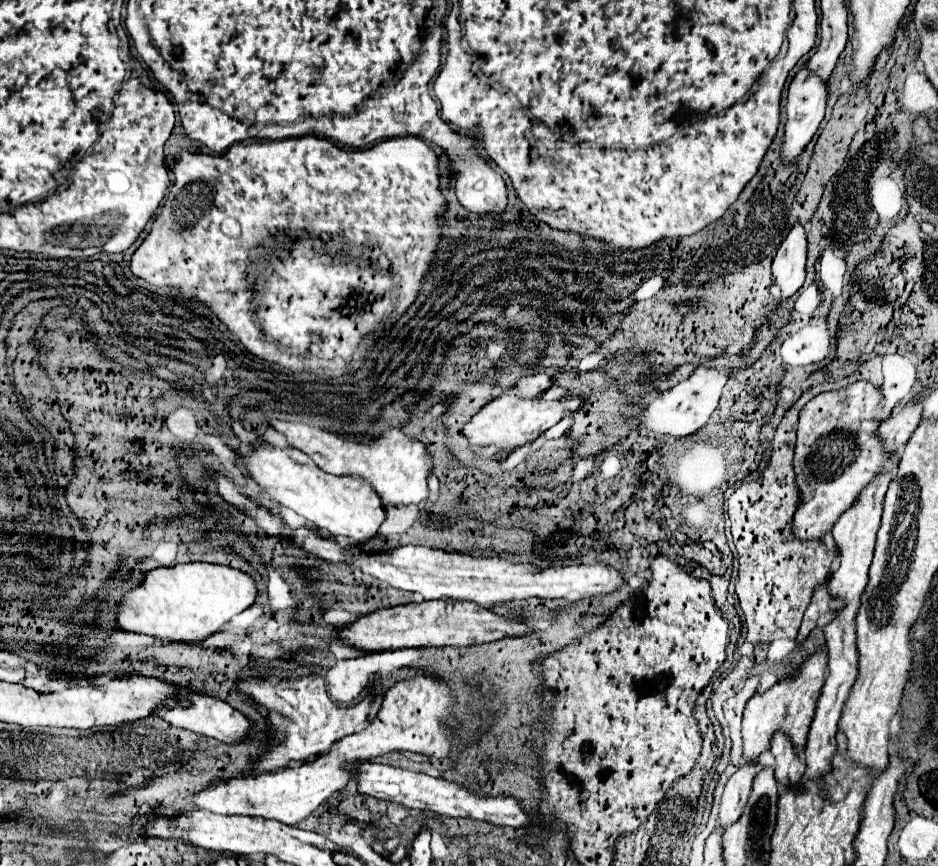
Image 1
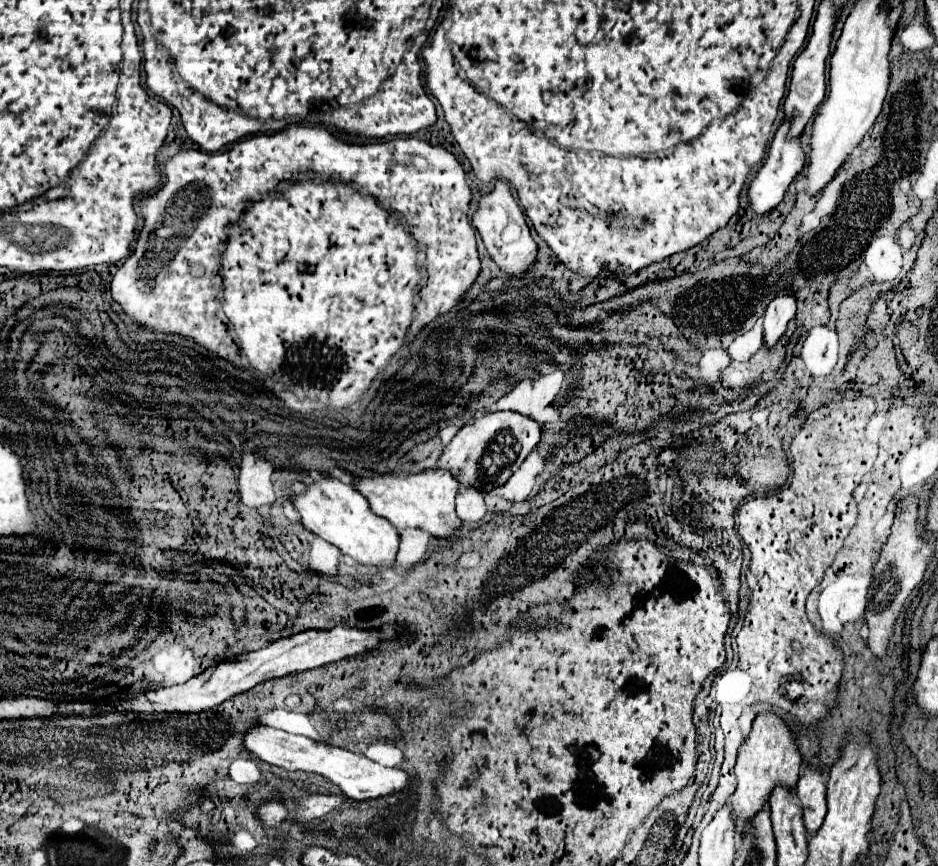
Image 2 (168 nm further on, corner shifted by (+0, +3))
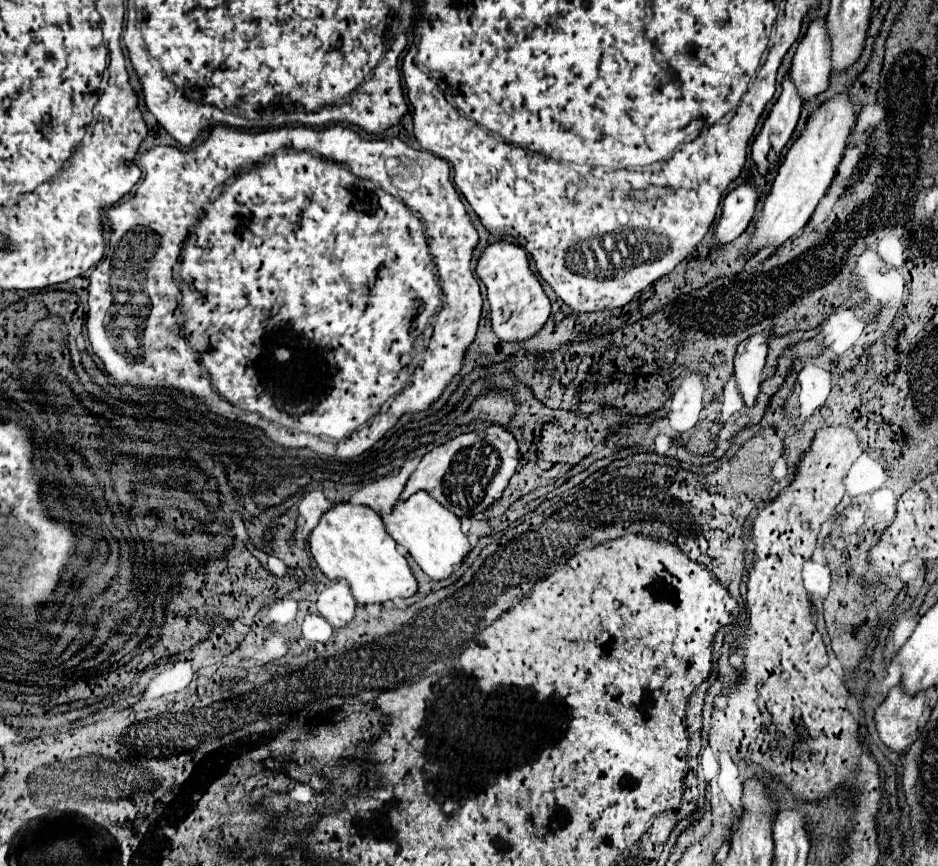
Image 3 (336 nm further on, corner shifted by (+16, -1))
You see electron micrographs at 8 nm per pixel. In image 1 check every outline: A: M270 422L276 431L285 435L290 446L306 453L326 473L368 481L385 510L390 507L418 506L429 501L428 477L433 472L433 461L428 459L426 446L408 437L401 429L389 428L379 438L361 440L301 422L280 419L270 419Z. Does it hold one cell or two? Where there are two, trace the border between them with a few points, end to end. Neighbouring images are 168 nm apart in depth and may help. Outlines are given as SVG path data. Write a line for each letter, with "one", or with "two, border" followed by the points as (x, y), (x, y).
A: one

